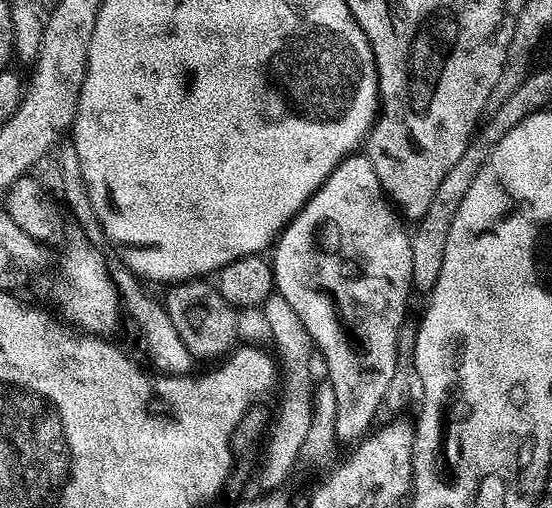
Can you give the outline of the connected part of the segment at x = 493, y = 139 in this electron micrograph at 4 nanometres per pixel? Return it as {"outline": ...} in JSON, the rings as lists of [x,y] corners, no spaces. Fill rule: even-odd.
{"outline":[[[484,121],[479,129],[475,132],[475,136],[471,143],[464,151],[464,156],[453,165],[448,171],[440,186],[436,189],[436,196],[432,199],[431,205],[417,222],[417,229],[411,234],[412,245],[412,265],[413,265],[413,281],[411,286],[422,295],[428,295],[435,287],[436,279],[440,275],[440,265],[443,264],[444,247],[447,244],[448,229],[451,228],[452,219],[456,215],[456,209],[460,207],[460,203],[464,199],[468,186],[476,177],[476,173],[483,167],[484,161],[491,155],[492,149],[499,143],[501,136],[494,135],[494,131],[490,131],[490,124]]]}

